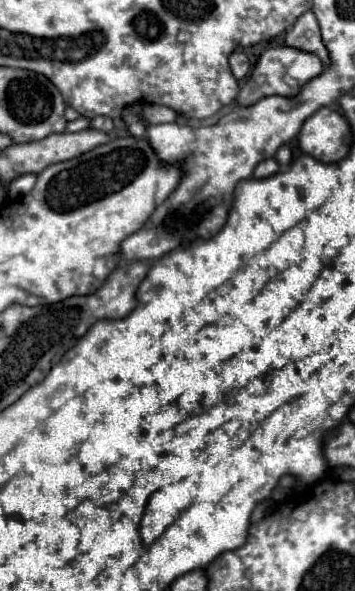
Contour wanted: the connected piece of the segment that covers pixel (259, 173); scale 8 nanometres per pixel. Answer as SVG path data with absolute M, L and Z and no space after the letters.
M267 158L267 160L263 160L263 162L255 168L253 178L267 178L267 176L271 176L271 174L275 174L275 172L279 172L279 162L277 162L275 158Z

